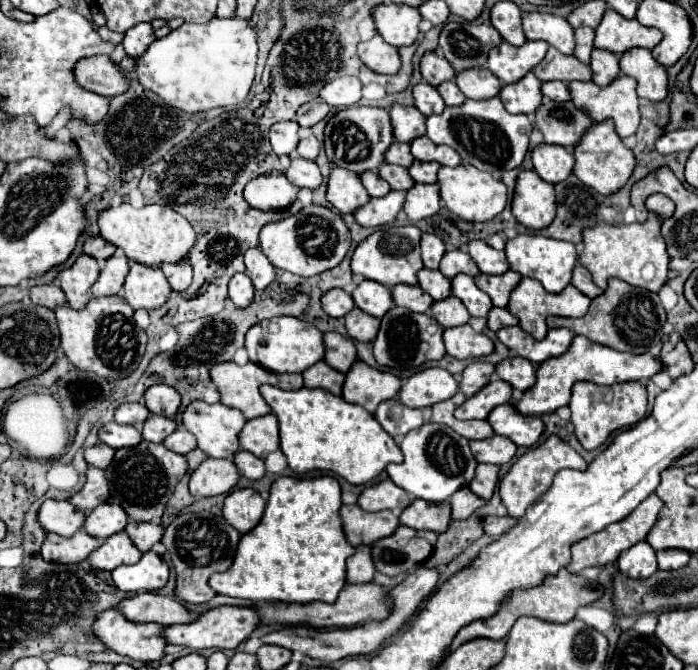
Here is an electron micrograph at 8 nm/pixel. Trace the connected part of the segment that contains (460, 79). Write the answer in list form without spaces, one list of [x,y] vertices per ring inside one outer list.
[[[485,67],[481,69],[467,69],[455,77],[457,87],[467,99],[491,99],[497,97],[501,91],[501,81]]]

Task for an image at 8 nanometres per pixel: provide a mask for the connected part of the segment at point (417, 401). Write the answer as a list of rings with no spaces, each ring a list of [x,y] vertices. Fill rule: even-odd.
[[[431,367],[431,369],[419,371],[413,377],[405,379],[399,391],[399,401],[407,407],[423,409],[439,401],[451,399],[457,393],[457,389],[459,389],[457,381],[449,371]]]

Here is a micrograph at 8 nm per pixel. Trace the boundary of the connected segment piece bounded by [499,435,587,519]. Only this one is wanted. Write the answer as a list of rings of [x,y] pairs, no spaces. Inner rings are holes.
[[[551,435],[545,443],[537,445],[535,449],[529,449],[523,457],[519,457],[519,459],[511,465],[509,473],[507,473],[507,475],[501,479],[501,483],[499,483],[499,495],[501,495],[501,501],[503,501],[503,505],[507,507],[509,515],[515,517],[515,519],[523,517],[525,511],[527,511],[527,507],[529,507],[535,499],[539,499],[539,497],[549,489],[549,485],[553,483],[553,477],[555,477],[561,469],[585,471],[585,469],[587,469],[587,463],[585,463],[585,459],[583,459],[569,443],[561,441],[561,439],[555,437],[555,435]]]

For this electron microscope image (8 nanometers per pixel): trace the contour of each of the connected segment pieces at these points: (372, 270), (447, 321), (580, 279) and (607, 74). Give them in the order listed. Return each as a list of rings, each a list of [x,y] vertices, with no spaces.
[[[415,225],[377,229],[373,235],[369,235],[365,241],[357,245],[351,257],[351,269],[353,273],[361,273],[365,279],[377,281],[389,289],[399,283],[417,285],[417,271],[423,269],[419,239],[421,239],[421,231]]]
[[[447,297],[443,301],[435,301],[433,307],[429,309],[429,313],[437,319],[439,325],[443,327],[457,327],[457,325],[465,325],[469,323],[469,311],[465,309],[465,305],[457,299],[457,297]]]
[[[575,265],[575,269],[573,269],[573,281],[571,281],[583,295],[587,295],[589,299],[595,299],[595,297],[599,297],[603,291],[593,283],[593,279],[591,279],[591,275],[589,275],[589,271],[583,267],[583,265]]]
[[[593,49],[591,69],[593,69],[593,83],[597,83],[599,87],[605,87],[613,79],[617,79],[617,75],[619,75],[619,59],[611,51]]]

